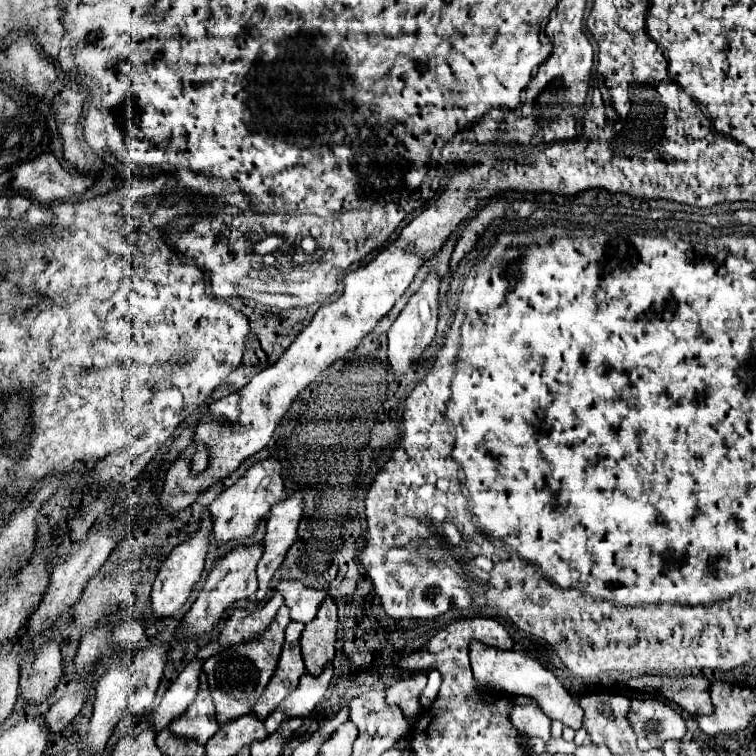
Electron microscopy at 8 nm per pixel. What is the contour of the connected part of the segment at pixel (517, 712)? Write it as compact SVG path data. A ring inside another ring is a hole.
M515 704L511 722L523 736L539 736L543 740L551 738L551 720L535 704Z

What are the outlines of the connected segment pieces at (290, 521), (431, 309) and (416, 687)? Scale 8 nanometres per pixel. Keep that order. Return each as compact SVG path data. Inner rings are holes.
M287 498L271 508L267 518L267 534L263 542L263 556L257 566L259 590L255 592L255 602L261 602L269 590L269 580L281 566L291 542L297 538L297 524L305 516L305 504L297 498Z
M431 272L431 274L427 274L421 290L409 298L407 306L401 310L401 314L397 316L397 320L393 322L393 326L387 332L389 366L391 366L391 374L395 378L405 376L415 366L415 362L421 358L423 350L433 342L435 326L437 326L437 294L439 294L439 276L435 272Z
M425 672L403 678L395 686L389 688L389 702L395 702L403 710L405 718L415 718L419 714L419 708L421 708L419 694L425 688L425 684L427 684Z

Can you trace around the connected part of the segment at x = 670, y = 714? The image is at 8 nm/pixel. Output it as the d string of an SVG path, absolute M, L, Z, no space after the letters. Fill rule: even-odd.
M635 698L631 702L631 726L641 750L659 748L663 742L681 738L687 732L685 720L675 708L657 698Z

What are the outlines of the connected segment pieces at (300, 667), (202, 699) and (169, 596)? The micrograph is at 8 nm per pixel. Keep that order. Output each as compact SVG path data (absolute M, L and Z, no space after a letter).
M291 622L285 630L285 644L283 644L283 652L279 658L277 670L271 676L267 690L263 692L263 696L259 698L259 702L253 708L253 714L259 720L265 720L289 696L289 692L297 688L299 678L305 674L305 664L303 664L301 648L299 648L299 638L301 638L303 628L305 628L305 624Z
M205 674L201 676L201 688L195 704L191 704L183 718L173 722L169 730L181 740L195 740L197 744L205 744L219 730L219 722L215 722L215 704L211 702L211 694L207 694Z
M203 510L203 524L201 530L195 532L195 536L191 536L189 540L185 540L181 546L177 546L167 560L163 560L161 570L157 580L153 582L153 590L151 590L151 602L149 602L149 610L153 614L155 620L163 620L169 614L175 614L183 608L185 602L191 600L191 592L193 586L199 582L201 572L203 572L203 562L205 562L205 554L207 554L207 546L209 546L209 536L211 536L211 514L207 514L207 510Z

